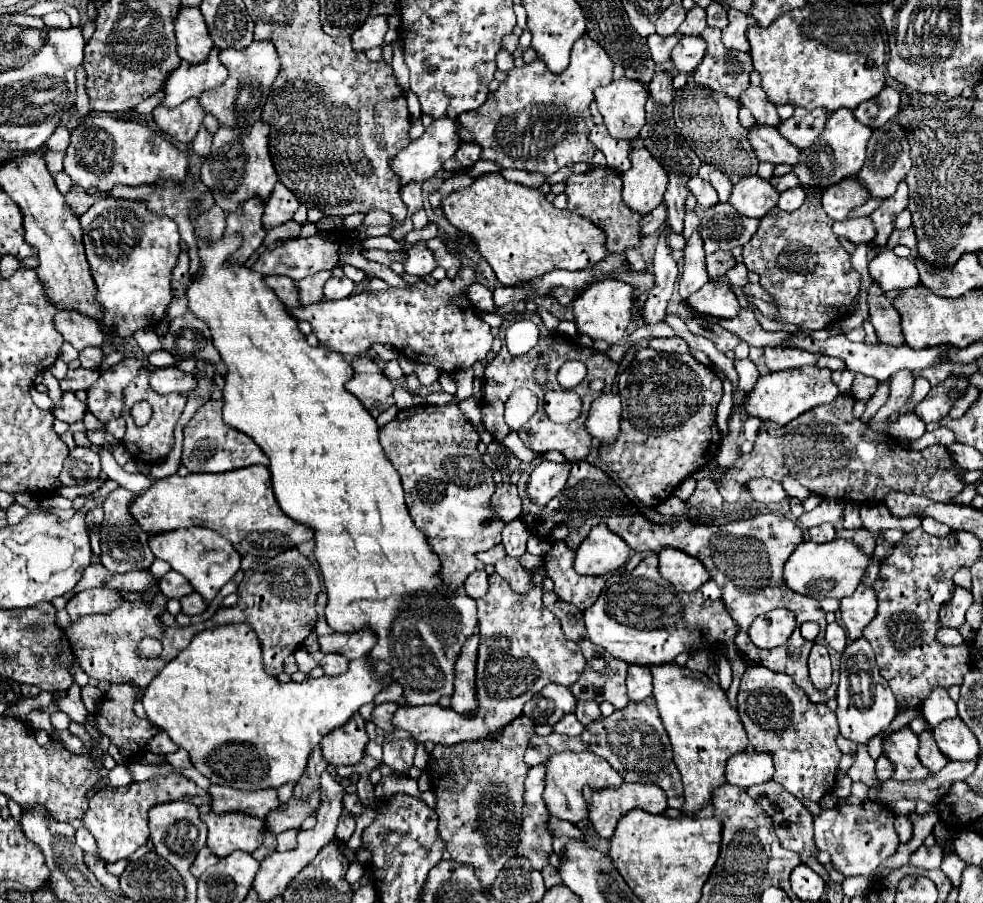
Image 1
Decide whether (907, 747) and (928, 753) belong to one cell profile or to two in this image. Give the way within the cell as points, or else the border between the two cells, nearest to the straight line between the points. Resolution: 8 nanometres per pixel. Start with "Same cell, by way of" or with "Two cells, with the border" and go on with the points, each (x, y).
Two cells, with the border (918, 734), (919, 761), (925, 767), (927, 767), (927, 769), (930, 769), (932, 773)

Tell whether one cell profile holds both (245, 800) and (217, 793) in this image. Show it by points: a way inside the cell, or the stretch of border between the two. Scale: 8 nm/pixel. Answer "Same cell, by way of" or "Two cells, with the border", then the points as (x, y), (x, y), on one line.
Same cell, by way of (231, 792)

